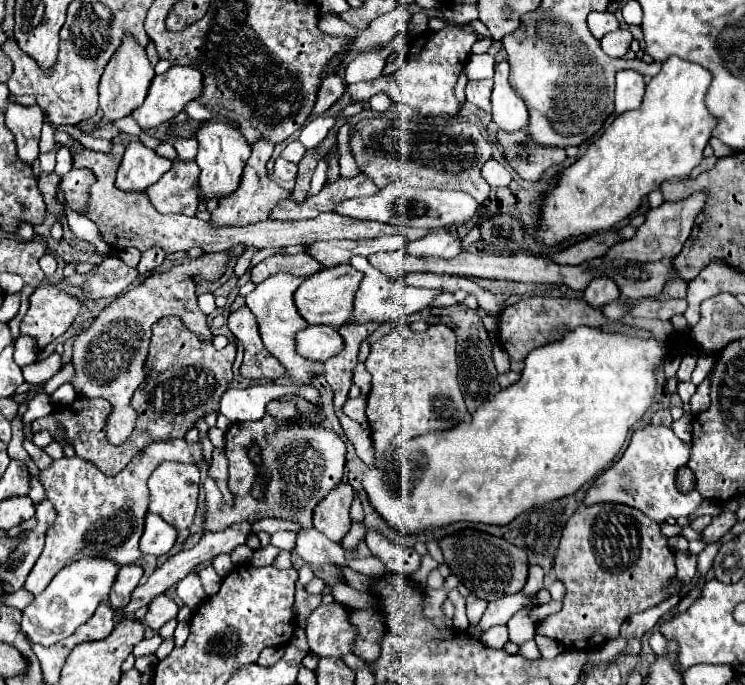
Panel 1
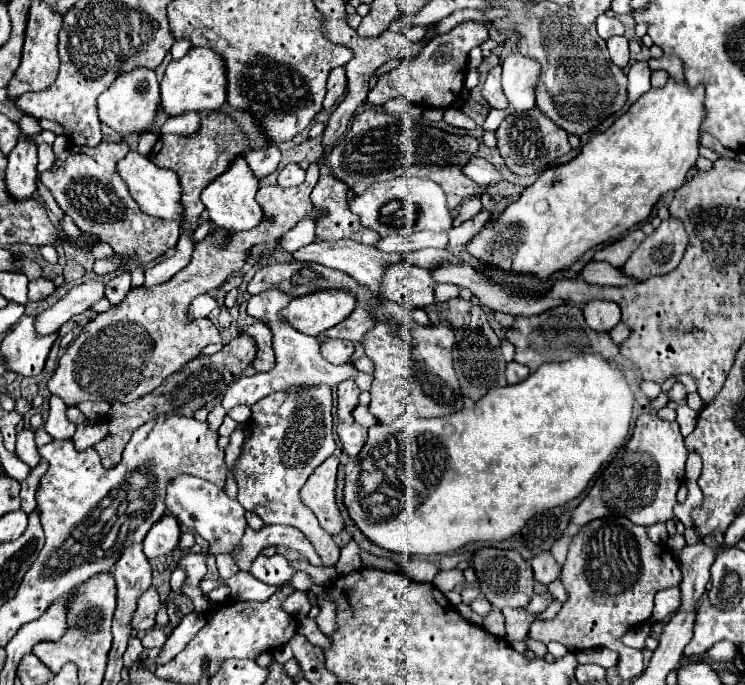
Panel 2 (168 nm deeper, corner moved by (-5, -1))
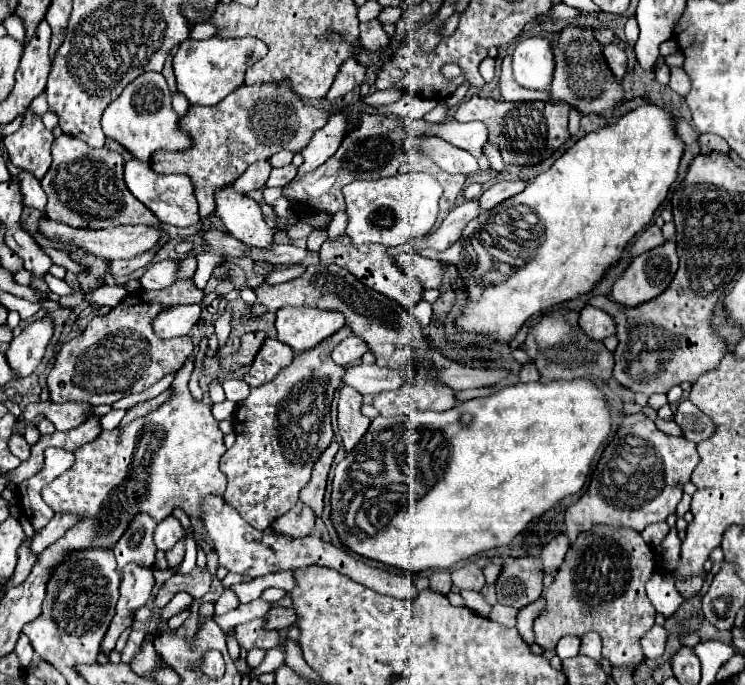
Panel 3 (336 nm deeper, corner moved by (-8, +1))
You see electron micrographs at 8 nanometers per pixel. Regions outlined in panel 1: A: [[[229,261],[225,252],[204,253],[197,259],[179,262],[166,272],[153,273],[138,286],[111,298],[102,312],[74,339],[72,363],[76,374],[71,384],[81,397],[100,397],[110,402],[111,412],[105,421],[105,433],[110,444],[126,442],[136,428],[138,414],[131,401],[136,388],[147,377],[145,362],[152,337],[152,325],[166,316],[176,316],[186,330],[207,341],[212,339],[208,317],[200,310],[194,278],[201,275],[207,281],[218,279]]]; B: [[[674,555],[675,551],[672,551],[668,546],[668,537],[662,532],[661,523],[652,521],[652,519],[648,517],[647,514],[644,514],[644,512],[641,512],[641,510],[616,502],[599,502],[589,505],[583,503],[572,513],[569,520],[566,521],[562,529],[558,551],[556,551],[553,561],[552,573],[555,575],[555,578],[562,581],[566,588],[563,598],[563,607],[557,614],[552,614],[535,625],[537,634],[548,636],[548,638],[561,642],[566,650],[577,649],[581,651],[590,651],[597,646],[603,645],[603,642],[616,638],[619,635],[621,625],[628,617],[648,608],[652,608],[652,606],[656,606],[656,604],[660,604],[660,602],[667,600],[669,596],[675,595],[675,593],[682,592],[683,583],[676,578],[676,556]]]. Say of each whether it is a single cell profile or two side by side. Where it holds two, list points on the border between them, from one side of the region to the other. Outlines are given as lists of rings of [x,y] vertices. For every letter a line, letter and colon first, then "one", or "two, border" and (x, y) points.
A: one
B: one

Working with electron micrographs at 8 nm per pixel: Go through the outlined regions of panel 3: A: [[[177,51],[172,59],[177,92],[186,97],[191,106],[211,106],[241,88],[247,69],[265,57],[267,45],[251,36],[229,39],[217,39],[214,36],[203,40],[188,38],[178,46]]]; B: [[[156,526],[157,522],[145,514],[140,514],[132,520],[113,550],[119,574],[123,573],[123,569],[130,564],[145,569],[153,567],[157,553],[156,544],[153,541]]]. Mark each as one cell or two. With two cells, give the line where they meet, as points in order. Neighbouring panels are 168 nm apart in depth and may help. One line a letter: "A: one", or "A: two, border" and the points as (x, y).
A: one
B: one

